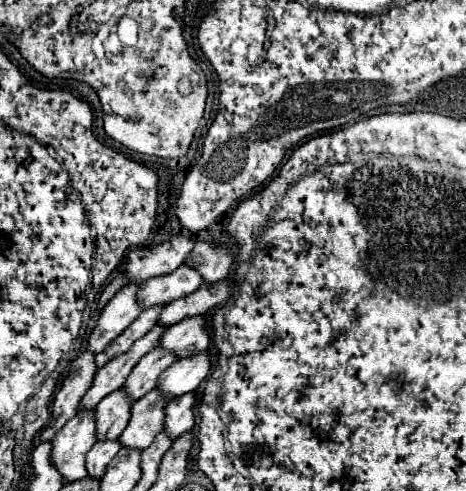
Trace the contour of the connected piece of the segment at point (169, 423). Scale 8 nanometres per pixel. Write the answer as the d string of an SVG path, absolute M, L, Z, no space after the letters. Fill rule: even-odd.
M195 393L181 395L175 401L171 401L165 407L165 421L163 421L163 433L169 435L169 439L179 439L185 431L193 429L195 425L195 409L197 397Z

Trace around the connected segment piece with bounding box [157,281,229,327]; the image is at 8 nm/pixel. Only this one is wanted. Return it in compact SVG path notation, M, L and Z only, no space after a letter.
M229 281L199 287L193 295L187 295L187 297L181 297L181 299L169 303L161 311L161 315L157 319L157 325L171 327L173 323L179 323L185 317L205 315L209 309L221 305L227 295L229 295Z

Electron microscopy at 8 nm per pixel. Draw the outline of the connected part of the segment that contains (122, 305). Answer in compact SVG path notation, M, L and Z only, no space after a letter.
M129 285L117 291L113 299L101 309L95 329L87 339L87 351L101 353L115 337L119 337L141 313L135 297L139 285Z

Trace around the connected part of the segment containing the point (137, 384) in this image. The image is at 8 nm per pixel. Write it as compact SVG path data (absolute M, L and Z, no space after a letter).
M161 347L151 349L129 373L129 377L123 383L123 391L131 401L141 399L145 393L149 393L155 387L155 381L159 373L163 373L171 363L175 361L173 353L167 353Z

